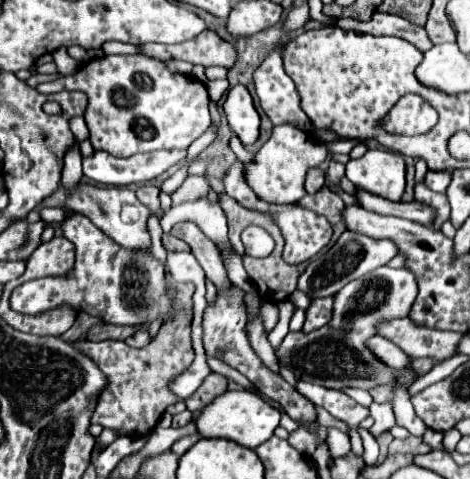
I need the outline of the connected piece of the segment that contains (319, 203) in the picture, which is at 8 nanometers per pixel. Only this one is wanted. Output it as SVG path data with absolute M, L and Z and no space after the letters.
M323 186L317 194L313 194L313 196L303 196L301 200L299 200L299 204L303 204L305 208L311 208L313 212L319 212L319 214L323 214L323 216L327 216L329 220L331 220L331 226L333 226L333 234L331 238L331 244L335 244L337 242L337 238L347 230L345 228L345 222L341 220L343 218L343 208L345 208L345 204L343 204L343 200L333 192L333 190L329 190L327 186Z

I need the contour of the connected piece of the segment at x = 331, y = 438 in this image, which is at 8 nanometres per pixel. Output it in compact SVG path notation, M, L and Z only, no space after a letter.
M327 428L327 446L333 458L345 456L351 450L350 437L339 428Z

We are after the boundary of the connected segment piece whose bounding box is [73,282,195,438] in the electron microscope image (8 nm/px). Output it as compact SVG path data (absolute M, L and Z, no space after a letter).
M185 282L177 284L171 292L171 312L163 322L159 336L145 346L133 348L123 340L75 340L73 346L87 354L107 378L107 386L101 390L97 408L91 416L91 424L101 424L103 428L117 430L119 436L147 436L157 426L169 404L179 402L175 394L169 392L169 382L181 374L195 358L191 346L191 324L193 324L193 292L195 284Z

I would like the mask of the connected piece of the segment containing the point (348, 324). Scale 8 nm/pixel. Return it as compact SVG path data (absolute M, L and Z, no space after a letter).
M387 266L377 268L335 294L333 316L329 324L313 332L289 332L279 348L275 348L275 356L297 376L297 380L325 388L371 390L383 384L391 384L391 380L395 380L395 370L385 366L367 348L365 342L377 334L379 324L405 318L415 296L417 284L407 270L393 270Z

